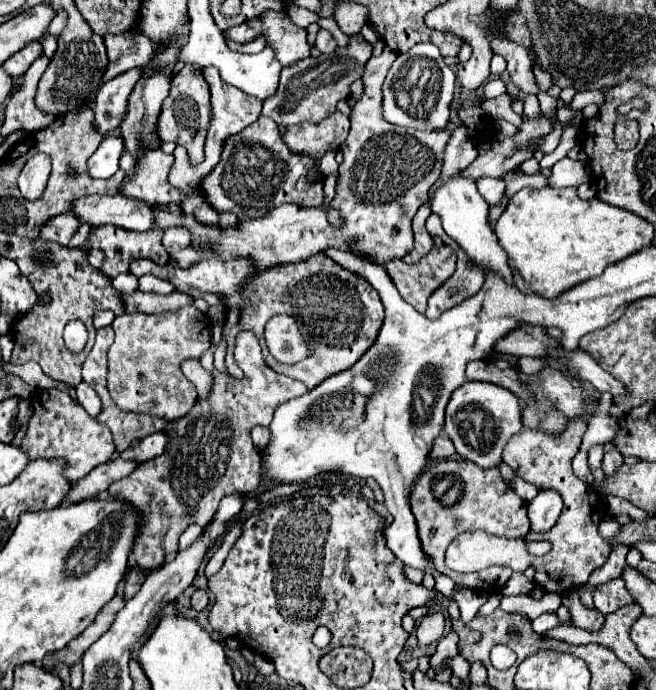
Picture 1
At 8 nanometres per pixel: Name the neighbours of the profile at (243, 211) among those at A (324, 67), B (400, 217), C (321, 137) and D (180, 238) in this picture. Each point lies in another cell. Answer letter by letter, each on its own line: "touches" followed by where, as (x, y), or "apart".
A: touches (270, 118)
B: touches (280, 205)
C: touches (298, 153)
D: apart

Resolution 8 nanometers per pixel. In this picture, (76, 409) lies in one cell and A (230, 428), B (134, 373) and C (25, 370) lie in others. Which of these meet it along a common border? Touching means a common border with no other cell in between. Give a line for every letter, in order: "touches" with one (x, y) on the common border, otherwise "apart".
A: touches (110, 430)
B: apart
C: touches (57, 389)

